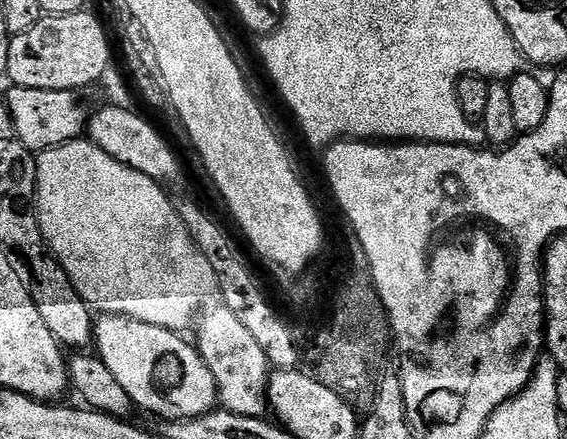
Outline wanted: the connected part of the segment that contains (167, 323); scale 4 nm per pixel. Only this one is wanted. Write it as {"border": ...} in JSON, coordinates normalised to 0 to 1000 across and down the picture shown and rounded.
{"border":[[[159,319],[116,323],[111,333],[95,333],[90,342],[74,344],[65,360],[62,410],[65,417],[65,485],[76,542],[92,579],[104,590],[104,599],[115,610],[122,638],[132,651],[132,663],[148,679],[162,708],[173,711],[176,718],[205,715],[215,724],[233,724],[256,738],[277,738],[284,747],[310,756],[328,754],[328,743],[335,745],[349,727],[360,704],[358,686],[370,670],[377,672],[383,661],[376,601],[369,601],[369,592],[362,592],[362,583],[333,538],[330,513],[323,508],[310,462],[305,465],[295,453],[295,442],[287,435],[293,431],[282,417],[206,364],[199,364],[199,355],[178,346],[178,337],[166,333]]]}

